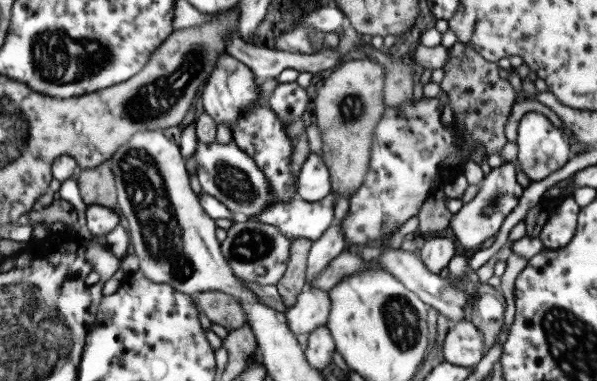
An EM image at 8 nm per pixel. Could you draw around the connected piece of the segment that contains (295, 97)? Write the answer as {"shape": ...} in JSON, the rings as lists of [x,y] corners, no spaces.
{"shape":[[[295,81],[286,84],[279,83],[271,93],[268,104],[282,123],[288,125],[301,118],[307,109],[308,99],[305,88],[299,86]]]}

